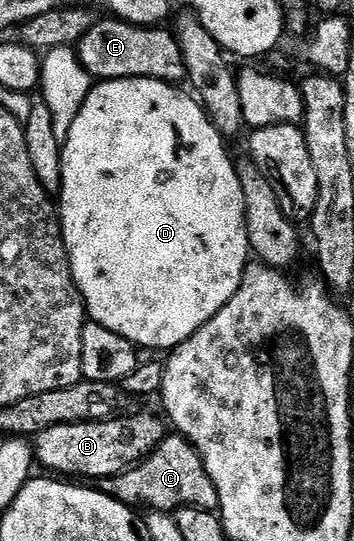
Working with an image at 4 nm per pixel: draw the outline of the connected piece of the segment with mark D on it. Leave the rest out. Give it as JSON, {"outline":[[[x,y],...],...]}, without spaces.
{"outline":[[[153,78],[97,81],[81,104],[68,138],[62,143],[61,152],[61,188],[58,193],[60,231],[64,234],[72,275],[84,298],[87,317],[110,328],[110,332],[118,332],[118,336],[130,340],[137,348],[145,346],[148,350],[164,350],[163,352],[175,350],[187,338],[194,336],[194,332],[198,332],[202,324],[209,322],[226,305],[230,296],[238,292],[244,271],[250,265],[246,196],[242,196],[240,171],[237,163],[232,163],[232,158],[224,147],[224,135],[218,132],[218,128],[214,128],[199,101],[191,93],[188,94],[183,94],[171,82]]]}

